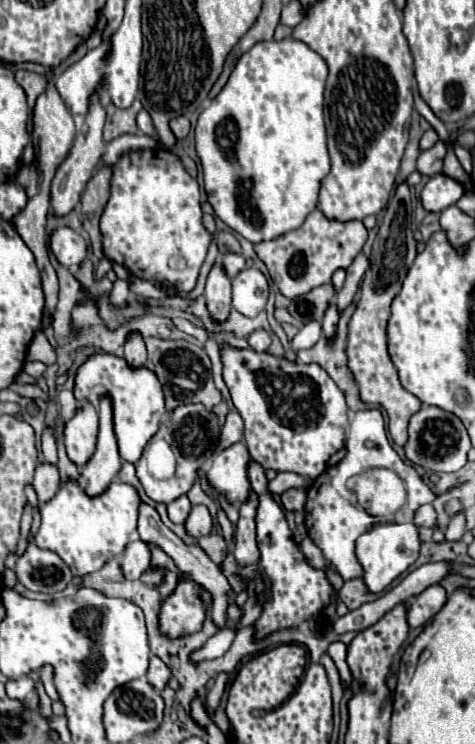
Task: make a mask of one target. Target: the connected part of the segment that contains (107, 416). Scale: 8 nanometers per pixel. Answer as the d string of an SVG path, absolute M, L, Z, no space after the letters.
M101 398L97 412L99 412L97 450L91 456L91 462L87 462L87 466L81 468L81 474L77 480L79 488L91 498L97 498L103 492L107 492L107 488L111 486L111 482L117 478L121 470L117 438L111 426L111 402L107 402L107 398Z

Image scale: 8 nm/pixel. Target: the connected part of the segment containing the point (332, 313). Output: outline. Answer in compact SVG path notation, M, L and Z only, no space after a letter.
M329 306L327 314L323 318L323 334L325 334L325 338L329 338L329 342L333 342L337 336L337 320L339 320L337 306Z

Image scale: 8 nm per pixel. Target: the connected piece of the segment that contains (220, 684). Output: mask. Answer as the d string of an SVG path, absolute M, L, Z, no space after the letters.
M221 672L221 674L215 678L215 684L213 684L213 688L209 690L209 694L207 694L207 704L211 706L211 710L215 710L215 708L217 708L217 704L219 704L219 700L221 700L221 696L223 696L223 690L225 690L227 680L229 680L229 676L227 676L225 672Z

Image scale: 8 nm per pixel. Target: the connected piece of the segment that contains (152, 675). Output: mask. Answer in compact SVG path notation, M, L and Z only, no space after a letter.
M151 654L149 658L149 672L147 672L147 678L149 682L155 686L155 690L163 690L171 678L171 668L155 654Z

